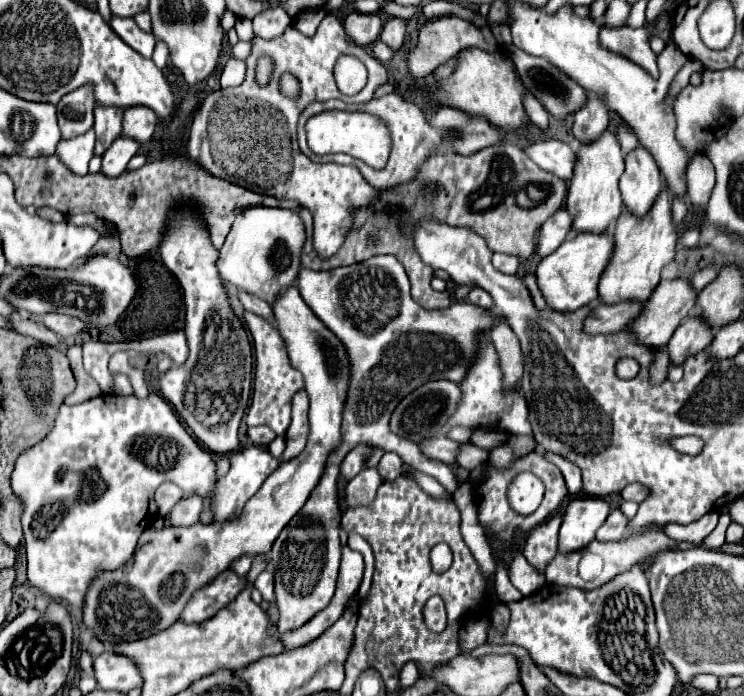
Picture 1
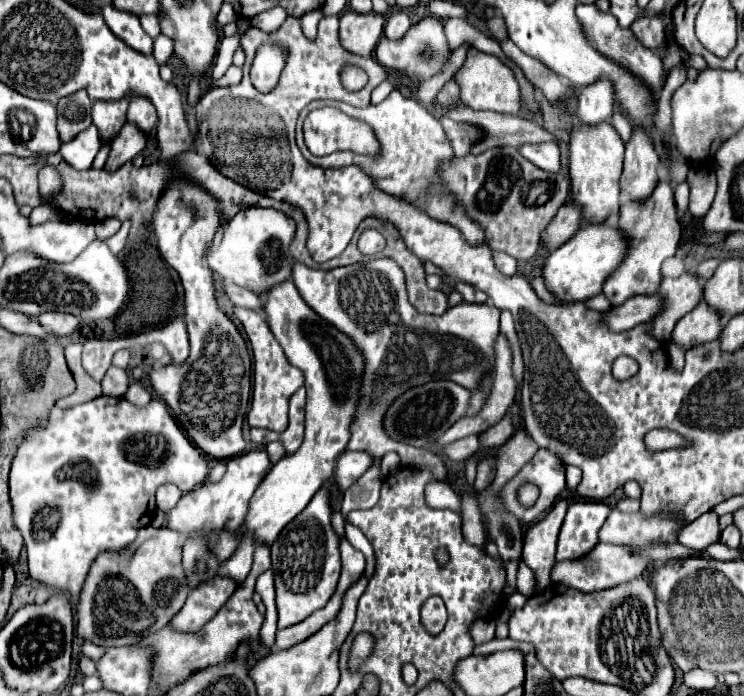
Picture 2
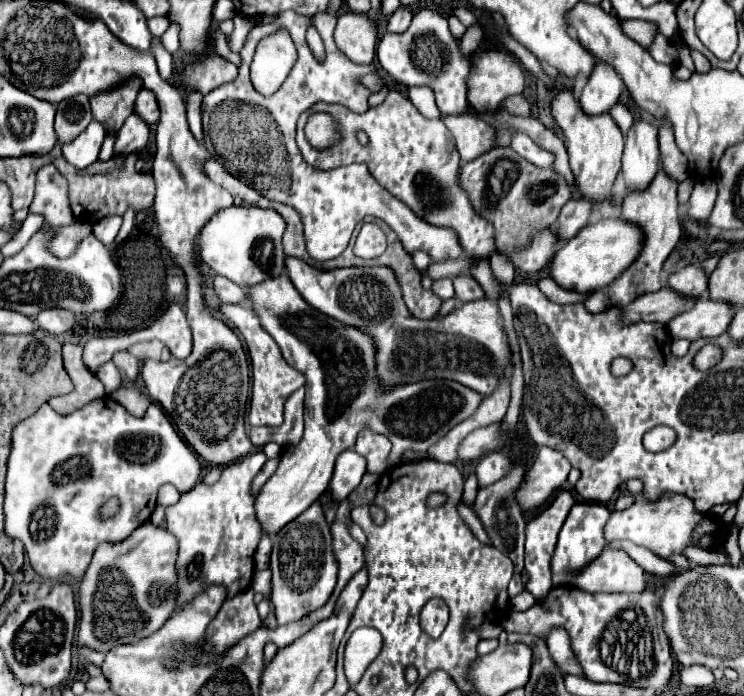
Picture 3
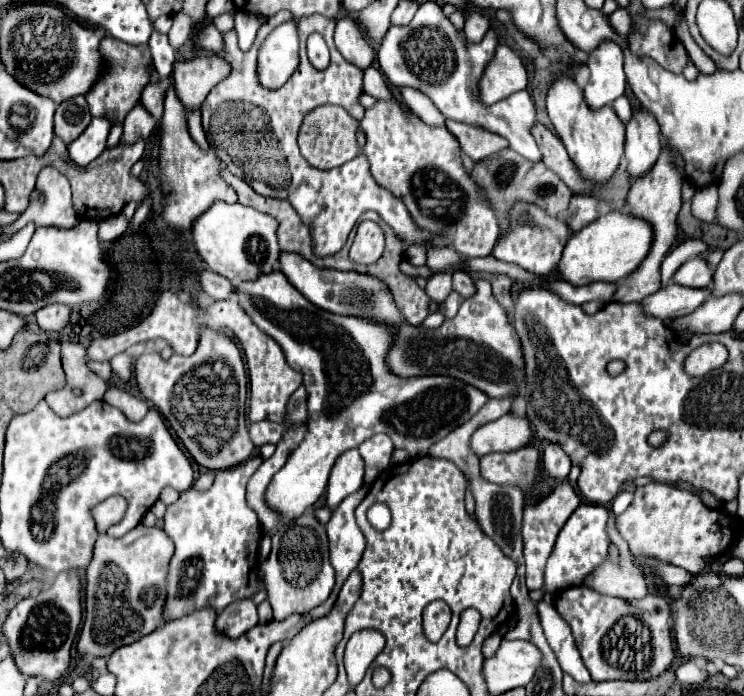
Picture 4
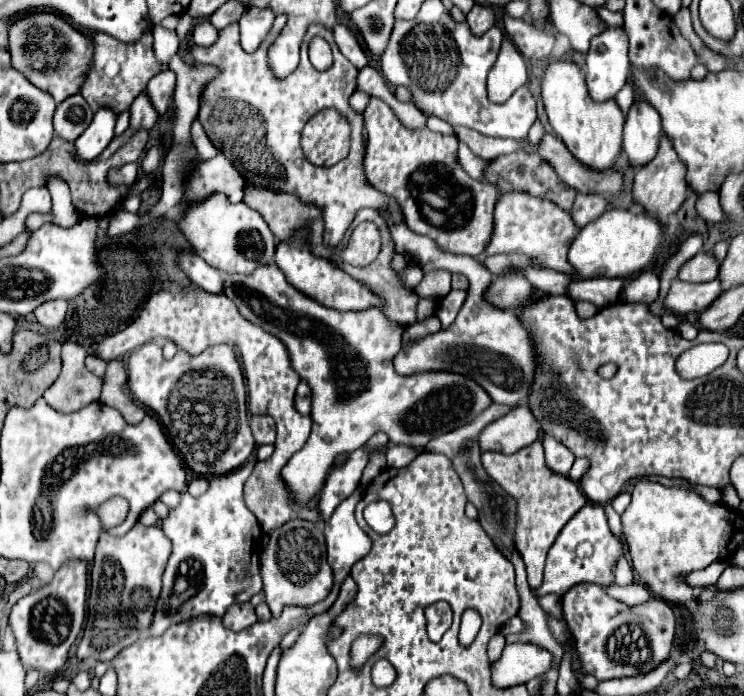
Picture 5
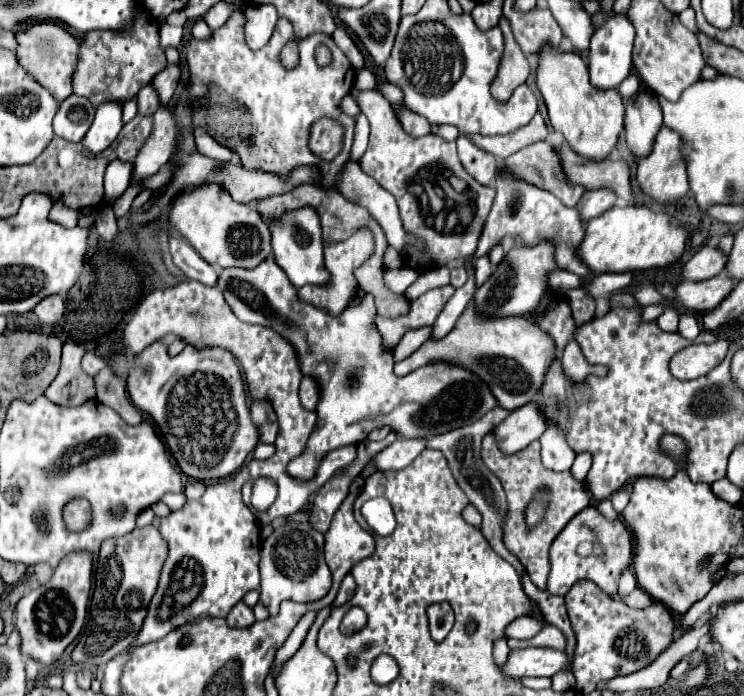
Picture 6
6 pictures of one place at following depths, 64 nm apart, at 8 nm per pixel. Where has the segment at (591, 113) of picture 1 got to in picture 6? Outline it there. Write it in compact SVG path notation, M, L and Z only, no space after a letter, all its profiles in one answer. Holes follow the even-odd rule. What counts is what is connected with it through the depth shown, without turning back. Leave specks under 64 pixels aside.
M624 14L610 16L604 26L600 26L590 40L590 58L588 58L588 74L590 84L600 90L612 90L622 84L622 80L632 72L632 44L634 44L634 26L628 22Z

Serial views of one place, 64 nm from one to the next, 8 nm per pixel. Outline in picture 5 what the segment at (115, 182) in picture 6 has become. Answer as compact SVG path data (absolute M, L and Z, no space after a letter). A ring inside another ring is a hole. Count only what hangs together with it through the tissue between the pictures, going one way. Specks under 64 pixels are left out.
M132 162L132 164L126 164L126 166L122 166L118 172L112 172L110 174L110 182L114 184L114 182L126 182L126 184L130 184L130 182L134 182L136 178L138 178L138 170L140 170L140 166L136 162Z

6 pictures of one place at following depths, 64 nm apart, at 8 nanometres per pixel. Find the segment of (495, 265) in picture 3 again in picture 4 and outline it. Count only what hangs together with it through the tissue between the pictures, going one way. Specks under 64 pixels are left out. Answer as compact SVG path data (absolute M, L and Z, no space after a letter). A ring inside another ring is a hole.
M492 274L492 293L498 303L506 310L511 312L514 306L512 299L512 280L506 274Z

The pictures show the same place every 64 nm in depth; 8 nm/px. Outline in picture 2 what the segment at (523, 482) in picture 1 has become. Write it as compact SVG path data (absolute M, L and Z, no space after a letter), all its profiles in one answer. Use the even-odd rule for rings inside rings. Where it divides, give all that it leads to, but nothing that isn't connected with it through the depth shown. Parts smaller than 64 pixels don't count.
M526 482L526 484L522 484L520 486L520 490L518 490L518 494L516 494L516 498L518 498L518 502L522 504L522 506L532 506L539 496L539 489L536 485Z

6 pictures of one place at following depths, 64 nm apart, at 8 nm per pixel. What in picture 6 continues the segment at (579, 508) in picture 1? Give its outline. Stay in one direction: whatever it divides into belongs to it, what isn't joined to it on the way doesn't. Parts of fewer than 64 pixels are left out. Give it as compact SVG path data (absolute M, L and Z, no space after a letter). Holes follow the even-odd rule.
M588 506L584 508L584 512L578 512L574 518L572 518L572 524L568 524L568 528L564 528L564 532L560 532L560 536L552 542L552 548L550 548L550 574L548 574L548 590L550 594L558 594L558 596L564 596L574 582L578 580L592 580L594 584L598 584L606 594L616 594L618 588L616 588L616 582L618 582L618 576L622 574L624 568L628 568L632 562L632 536L628 532L628 528L616 520L616 522L608 522L600 512L598 508L594 506ZM584 528L588 528L592 532L592 554L590 556L580 556L576 552L576 548L582 544L582 542L588 542L588 536L584 536Z

